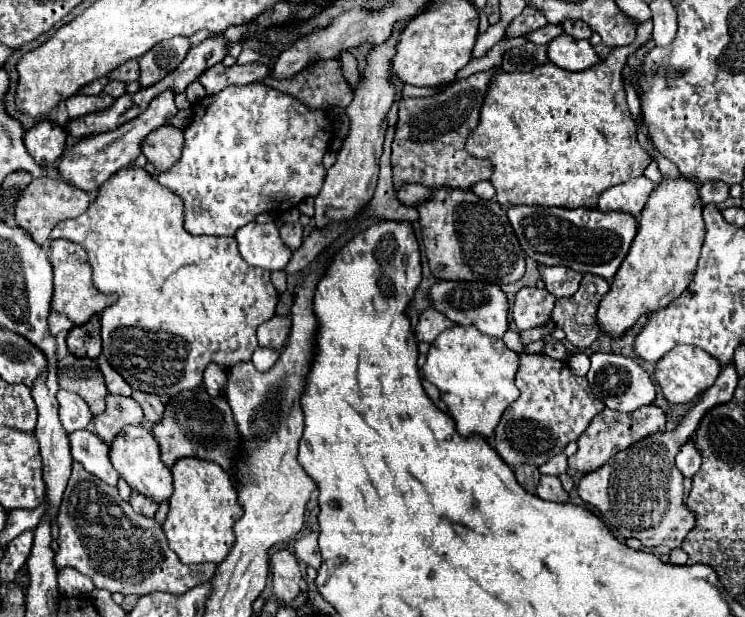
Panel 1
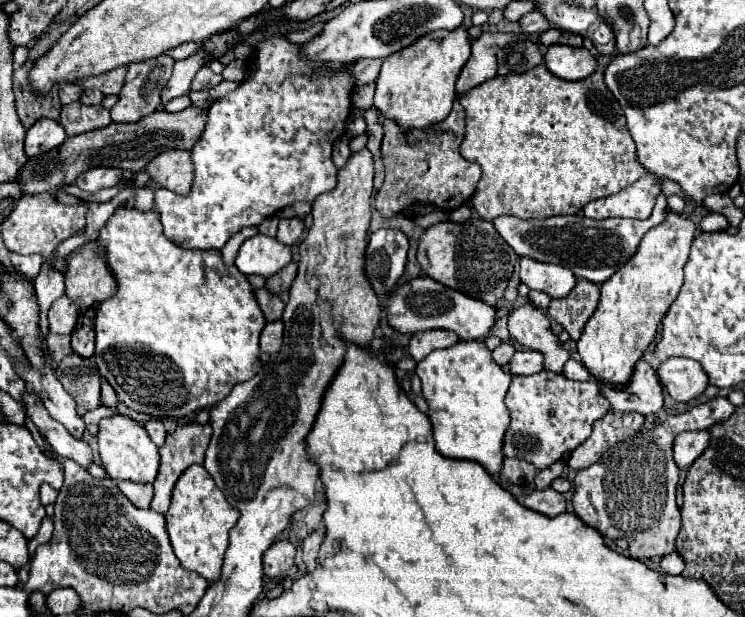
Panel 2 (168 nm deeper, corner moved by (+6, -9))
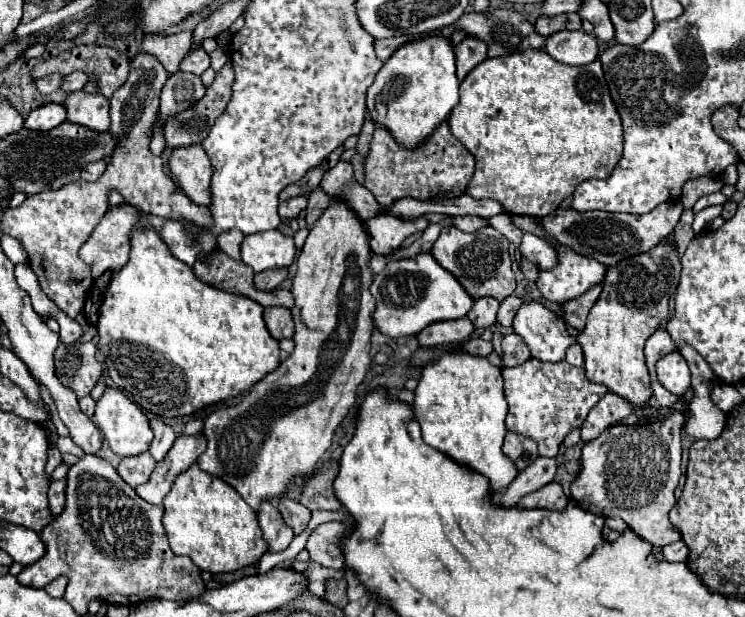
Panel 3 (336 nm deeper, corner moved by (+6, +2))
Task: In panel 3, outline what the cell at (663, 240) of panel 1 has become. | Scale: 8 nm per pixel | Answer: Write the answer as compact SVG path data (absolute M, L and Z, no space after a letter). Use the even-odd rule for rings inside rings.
M671 240L645 254L621 260L621 264L607 270L603 292L589 312L585 330L577 336L585 354L585 376L625 398L633 410L645 408L653 396L643 346L657 326L669 318L669 302L677 290L679 274L681 260L677 258L677 250L671 248Z

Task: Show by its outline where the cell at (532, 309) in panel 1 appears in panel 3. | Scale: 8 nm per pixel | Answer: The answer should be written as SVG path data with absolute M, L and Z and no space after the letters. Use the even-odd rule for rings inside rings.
M527 302L519 308L515 320L513 320L513 330L525 340L529 352L533 358L541 362L561 362L565 358L565 350L575 342L575 338L567 332L565 320L555 316L545 304L541 302Z

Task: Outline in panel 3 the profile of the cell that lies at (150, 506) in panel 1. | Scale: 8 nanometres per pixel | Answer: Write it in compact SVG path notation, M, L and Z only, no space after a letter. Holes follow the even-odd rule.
M143 452L141 456L127 456L121 460L117 472L119 476L131 486L137 488L139 484L145 484L155 470L155 460L149 456L149 452Z

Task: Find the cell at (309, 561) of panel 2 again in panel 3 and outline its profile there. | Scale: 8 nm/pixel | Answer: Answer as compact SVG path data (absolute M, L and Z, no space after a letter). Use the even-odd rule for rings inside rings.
M325 522L317 526L317 530L309 536L309 542L307 542L311 560L323 564L325 568L345 572L347 564L341 552L341 540L351 530L353 530L351 522Z

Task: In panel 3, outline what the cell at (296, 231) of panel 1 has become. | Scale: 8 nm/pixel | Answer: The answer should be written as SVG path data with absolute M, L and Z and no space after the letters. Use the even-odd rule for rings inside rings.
M295 196L295 198L279 204L279 216L293 220L299 212L305 210L305 206L307 206L307 196Z

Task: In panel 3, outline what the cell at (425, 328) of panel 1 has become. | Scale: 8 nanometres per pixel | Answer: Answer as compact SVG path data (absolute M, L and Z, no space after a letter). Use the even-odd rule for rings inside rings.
M457 318L457 320L449 320L449 322L443 320L437 324L429 324L429 328L421 330L421 334L417 334L417 340L419 340L419 344L425 342L423 346L445 346L445 344L463 342L463 340L471 338L473 332L475 332L475 326L471 324L469 318Z

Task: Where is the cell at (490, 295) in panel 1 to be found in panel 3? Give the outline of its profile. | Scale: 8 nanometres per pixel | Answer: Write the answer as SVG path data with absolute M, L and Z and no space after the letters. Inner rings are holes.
M421 252L403 260L389 260L387 268L373 276L371 292L377 302L377 308L373 310L373 326L389 338L419 334L423 328L439 320L463 318L473 306L473 298L461 288L451 272L445 272L445 268L433 260L431 252Z

